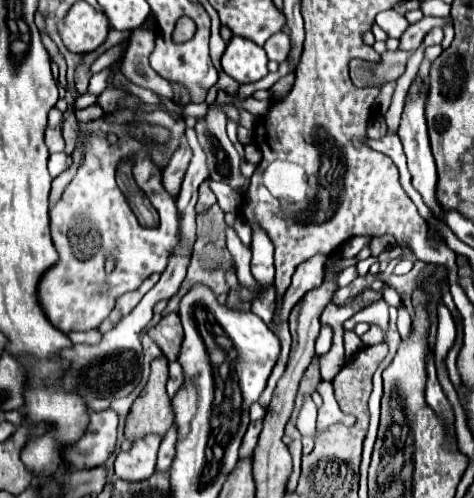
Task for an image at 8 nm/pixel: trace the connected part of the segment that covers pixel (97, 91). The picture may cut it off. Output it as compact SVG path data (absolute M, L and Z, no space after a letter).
M102 70L100 74L92 76L92 84L88 86L88 94L100 96L106 90L106 78L108 78L108 70Z

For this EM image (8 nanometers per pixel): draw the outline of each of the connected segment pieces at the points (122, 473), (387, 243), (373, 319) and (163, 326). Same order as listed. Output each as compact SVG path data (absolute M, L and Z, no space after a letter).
M146 436L132 444L128 452L120 452L114 462L116 476L128 482L148 480L156 470L156 456L158 456L160 436Z
M390 235L375 237L370 244L371 255L378 257L381 252L393 247L395 243L395 239Z
M380 299L346 320L343 323L343 328L348 331L353 331L355 326L361 322L376 324L379 326L383 332L385 332L384 341L386 342L386 332L389 323L389 306L384 299Z
M166 314L158 326L154 326L152 330L148 330L148 336L158 344L158 348L162 350L162 354L172 362L178 356L178 348L182 342L182 326L180 326L180 318L178 314Z

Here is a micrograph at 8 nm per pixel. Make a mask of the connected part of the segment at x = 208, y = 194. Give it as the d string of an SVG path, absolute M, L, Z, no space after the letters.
M208 182L200 184L200 198L198 198L198 204L196 204L196 212L200 214L200 212L208 210L214 202L216 202L216 196L214 196L214 192L208 188Z

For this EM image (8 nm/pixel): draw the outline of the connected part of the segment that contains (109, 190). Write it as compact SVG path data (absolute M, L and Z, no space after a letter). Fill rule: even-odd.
M102 118L80 124L80 136L86 130L90 132L90 138L84 142L84 164L64 190L60 202L50 210L50 232L60 260L44 272L38 284L38 302L46 318L52 326L66 334L98 328L112 312L118 296L136 290L150 274L164 272L168 254L178 244L176 200L164 190L162 172L153 162L148 162L148 150L140 144L140 140L148 136L158 144L166 144L170 132L148 124L141 124L138 128L132 128L130 124L106 124ZM108 132L120 132L120 144L108 144ZM124 156L132 162L136 184L144 190L160 214L160 224L156 228L142 228L138 224L126 196L116 184L116 170ZM106 252L116 256L116 268L110 274L104 270Z

